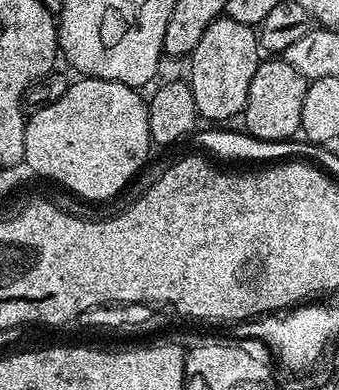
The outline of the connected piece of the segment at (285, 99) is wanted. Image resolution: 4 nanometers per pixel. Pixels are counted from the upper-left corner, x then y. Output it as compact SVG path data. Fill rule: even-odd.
M269 57L258 62L255 77L251 77L251 85L247 89L247 105L243 112L244 130L255 138L270 140L292 140L301 130L303 117L303 97L307 93L309 83L299 73L299 69L291 69L284 58Z

